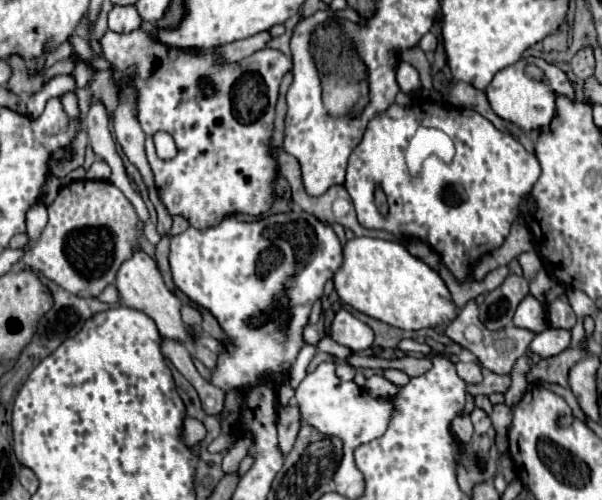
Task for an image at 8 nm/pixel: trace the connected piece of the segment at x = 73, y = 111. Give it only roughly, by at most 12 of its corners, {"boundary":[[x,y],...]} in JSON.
{"boundary":[[75,92],[61,98],[63,110],[69,118],[79,116]]}

